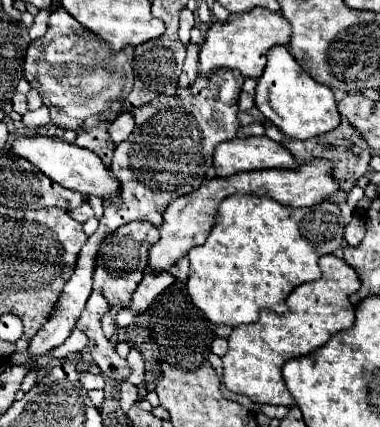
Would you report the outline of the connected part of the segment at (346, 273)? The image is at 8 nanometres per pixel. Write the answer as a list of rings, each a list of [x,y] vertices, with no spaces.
[[[323,255],[319,259],[319,267],[323,271],[323,277],[319,281],[299,285],[289,295],[289,311],[285,315],[263,309],[257,323],[239,325],[231,331],[229,351],[223,357],[223,375],[229,391],[247,395],[255,403],[291,407],[293,397],[287,391],[281,375],[285,361],[313,353],[315,349],[323,347],[331,335],[353,325],[355,315],[349,297],[361,287],[355,269],[337,255]]]

